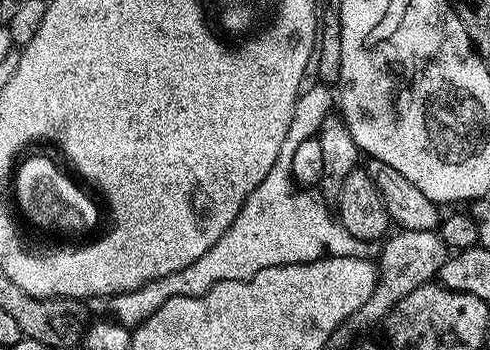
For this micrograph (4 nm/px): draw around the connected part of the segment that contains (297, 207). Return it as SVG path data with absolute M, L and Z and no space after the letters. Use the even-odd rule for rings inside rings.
M314 83L314 86L303 88L298 94L298 102L292 115L292 123L288 123L288 135L284 135L284 143L280 143L282 161L276 161L272 171L264 175L264 183L248 195L244 207L240 207L240 215L216 239L216 243L196 263L184 267L184 271L176 271L167 277L156 279L144 287L136 287L127 293L116 293L109 298L108 305L113 320L119 325L133 327L140 324L148 315L156 312L161 305L168 303L173 297L203 297L212 286L225 281L247 281L252 275L264 271L268 267L281 265L308 265L313 261L321 261L326 257L364 257L374 259L379 256L380 245L377 241L361 241L356 235L348 235L338 222L325 200L317 192L297 191L291 178L292 157L305 140L317 138L326 116L336 105L336 93L331 86Z

